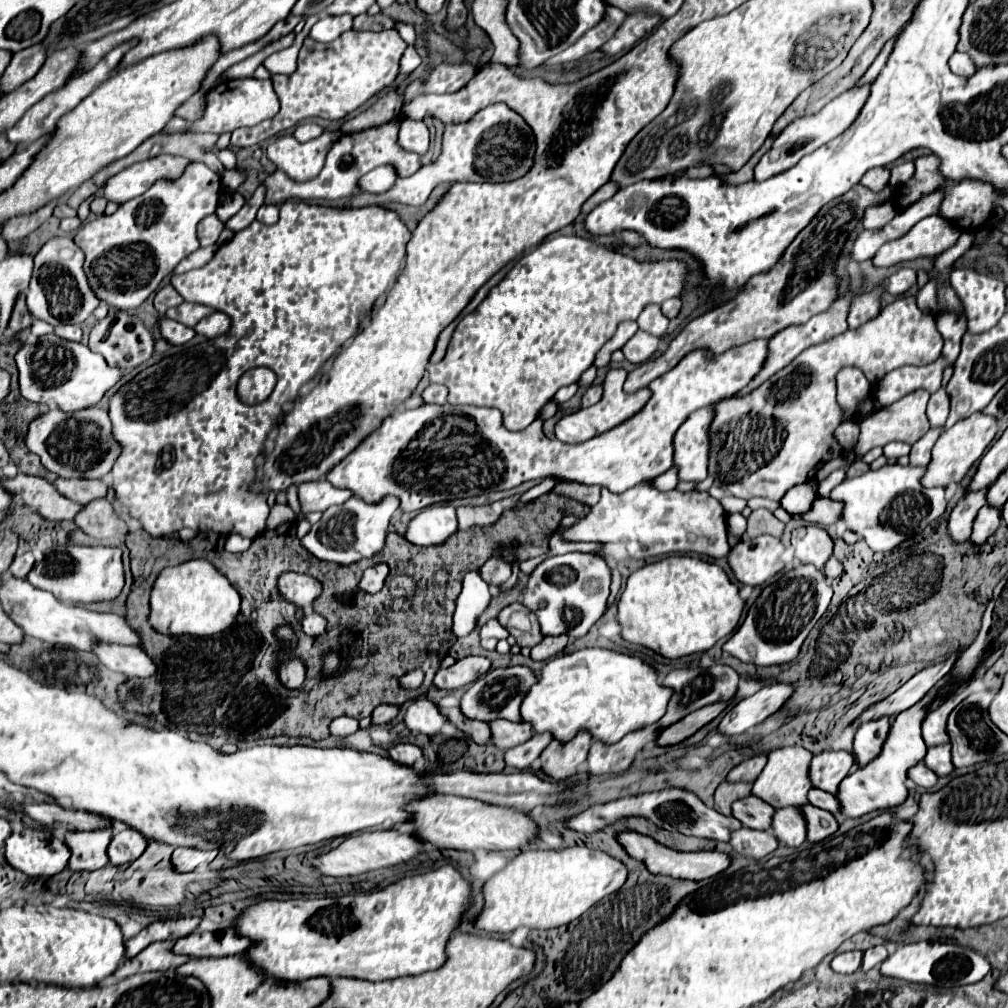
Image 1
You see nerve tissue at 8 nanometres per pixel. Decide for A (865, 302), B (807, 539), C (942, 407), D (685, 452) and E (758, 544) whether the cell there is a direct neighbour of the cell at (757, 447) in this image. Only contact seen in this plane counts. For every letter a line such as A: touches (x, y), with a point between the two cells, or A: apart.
A: touches (866, 322)
B: apart
C: touches (926, 406)
D: touches (708, 440)
E: apart

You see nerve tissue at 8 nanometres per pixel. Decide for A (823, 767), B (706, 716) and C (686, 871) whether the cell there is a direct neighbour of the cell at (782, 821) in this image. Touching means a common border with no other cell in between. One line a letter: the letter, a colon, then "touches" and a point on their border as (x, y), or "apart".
A: apart
B: apart
C: apart

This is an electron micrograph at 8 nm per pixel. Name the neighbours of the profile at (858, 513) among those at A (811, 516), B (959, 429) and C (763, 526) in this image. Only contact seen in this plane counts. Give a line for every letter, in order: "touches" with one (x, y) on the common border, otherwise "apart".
A: touches (839, 502)
B: touches (926, 486)
C: apart

